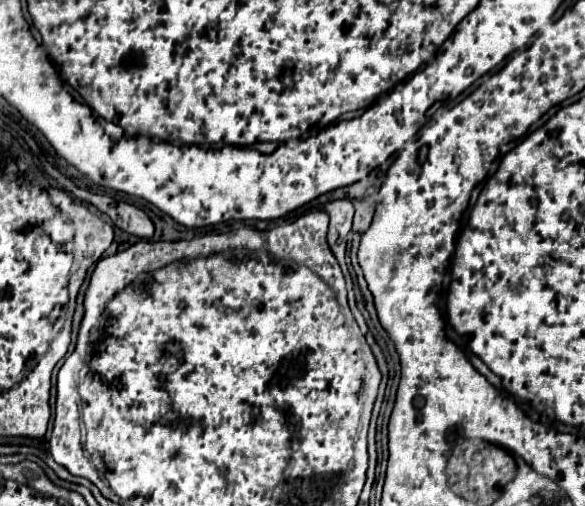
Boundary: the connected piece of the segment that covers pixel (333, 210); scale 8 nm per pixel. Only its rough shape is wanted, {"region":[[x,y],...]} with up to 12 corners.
{"region":[[329,202],[331,218],[329,246],[349,278],[345,252],[353,220],[353,204]]}

